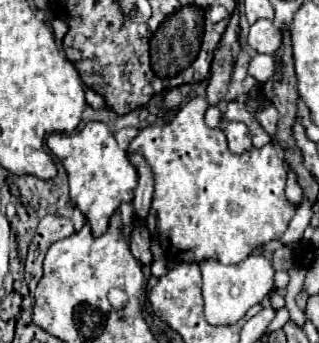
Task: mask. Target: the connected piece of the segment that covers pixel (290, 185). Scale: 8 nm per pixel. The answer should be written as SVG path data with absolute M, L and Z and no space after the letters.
M289 170L289 178L287 178L285 196L287 196L287 202L293 204L293 206L297 206L301 202L301 198L303 198L303 192L301 192L301 188L299 188L299 184L295 180L295 174L291 170Z

